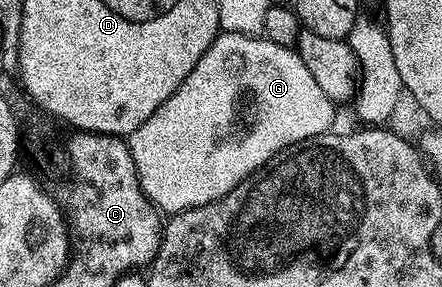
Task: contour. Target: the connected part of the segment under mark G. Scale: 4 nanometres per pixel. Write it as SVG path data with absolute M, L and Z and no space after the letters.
M219 32L208 51L200 55L200 63L192 67L188 79L136 131L128 134L138 185L147 201L166 215L207 205L228 195L228 191L290 145L331 132L334 109L335 102L324 95L308 67L304 67L304 59L291 46L277 45L262 35Z

